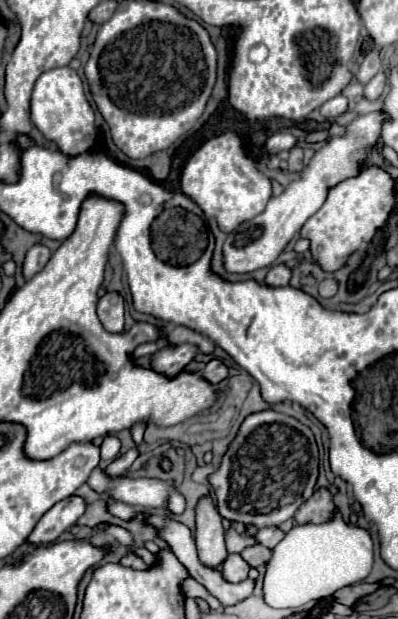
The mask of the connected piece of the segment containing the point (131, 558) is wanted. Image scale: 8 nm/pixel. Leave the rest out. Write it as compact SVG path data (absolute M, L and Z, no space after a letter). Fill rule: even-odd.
M127 551L127 555L121 559L121 563L127 567L133 567L133 569L147 569L147 563L143 563L143 559L135 551Z

